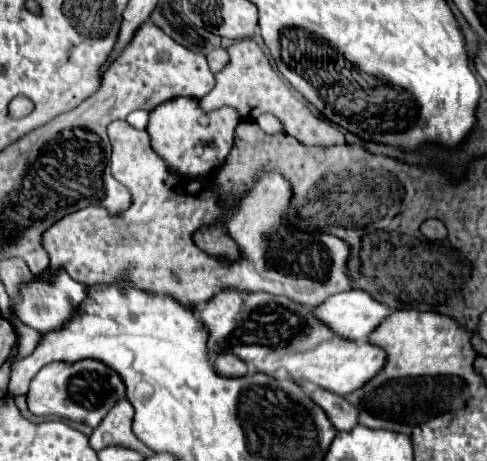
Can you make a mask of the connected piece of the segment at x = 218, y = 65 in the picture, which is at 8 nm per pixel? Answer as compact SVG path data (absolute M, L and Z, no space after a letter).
M224 47L212 49L212 51L208 53L208 65L210 65L210 71L212 71L212 73L220 73L220 71L226 67L228 59L230 59L230 57L228 57L228 53L226 53Z

